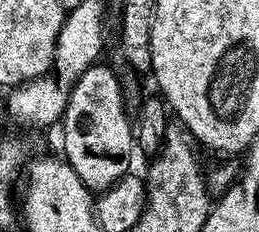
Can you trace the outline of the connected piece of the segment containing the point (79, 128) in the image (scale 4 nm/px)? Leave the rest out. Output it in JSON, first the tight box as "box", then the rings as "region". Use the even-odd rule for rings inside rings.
{"box":[62,62,135,194],"region":[[[104,62],[92,64],[72,87],[62,119],[64,126],[63,159],[82,178],[93,193],[99,194],[114,186],[130,172],[135,137],[128,122],[122,100],[122,88],[115,72]]]}

